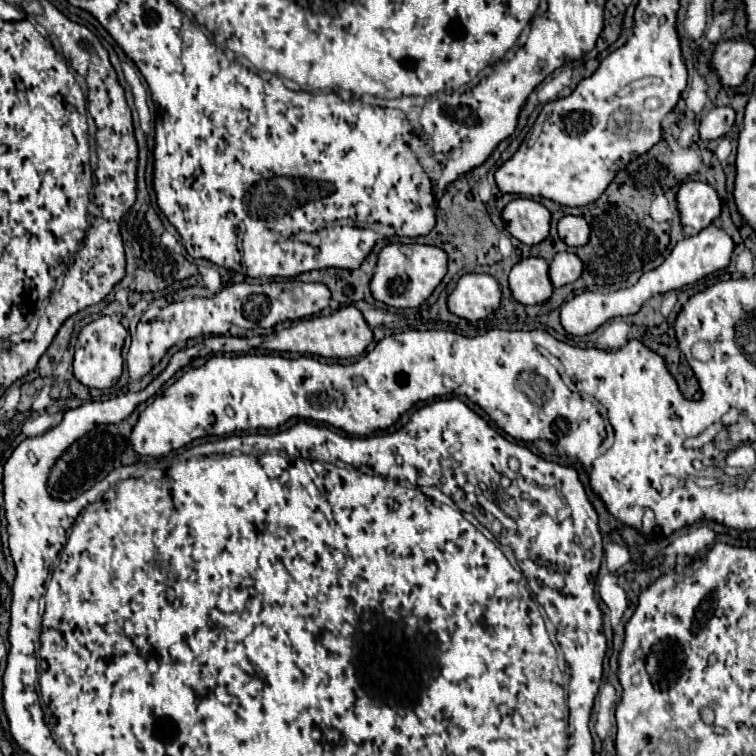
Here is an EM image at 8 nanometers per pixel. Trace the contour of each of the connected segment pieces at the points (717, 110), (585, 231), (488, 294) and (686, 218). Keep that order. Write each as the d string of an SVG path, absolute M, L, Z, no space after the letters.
M714 107L700 121L700 137L720 139L734 127L734 121L736 121L736 111L732 107Z
M566 215L558 221L558 235L570 247L582 247L590 241L590 225L584 217Z
M468 273L460 277L456 289L448 297L448 309L468 321L480 321L492 315L500 307L500 303L500 283L488 273Z
M690 181L680 185L678 211L682 225L698 233L720 217L722 201L712 185L702 181Z

